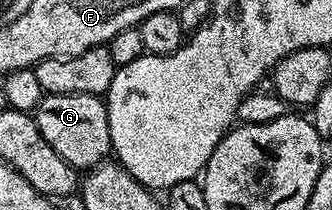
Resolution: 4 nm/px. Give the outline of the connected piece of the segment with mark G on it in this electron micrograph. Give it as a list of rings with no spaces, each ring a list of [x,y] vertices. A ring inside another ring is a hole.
[[[49,93],[36,104],[34,116],[42,139],[77,171],[93,169],[112,153],[108,107],[100,97],[85,93]]]

